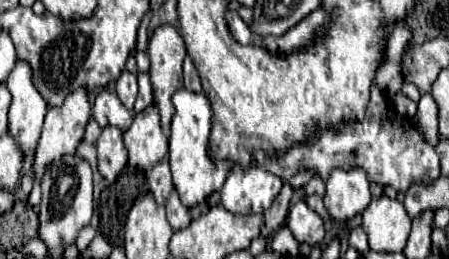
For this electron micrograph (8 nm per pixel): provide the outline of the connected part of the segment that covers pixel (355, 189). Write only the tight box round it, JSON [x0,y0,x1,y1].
[325,167,371,221]

